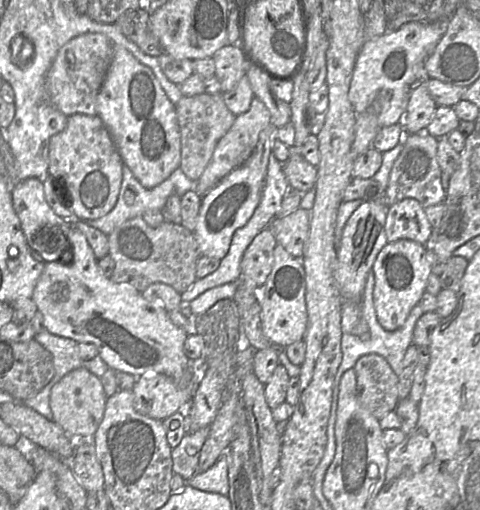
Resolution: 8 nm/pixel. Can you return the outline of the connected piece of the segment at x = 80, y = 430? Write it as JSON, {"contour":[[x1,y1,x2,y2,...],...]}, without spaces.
{"contour":[[77,368,67,373,53,386,50,391,49,404,53,413,53,421,67,435,74,439,92,439,103,419,106,400,100,378,85,368]]}

